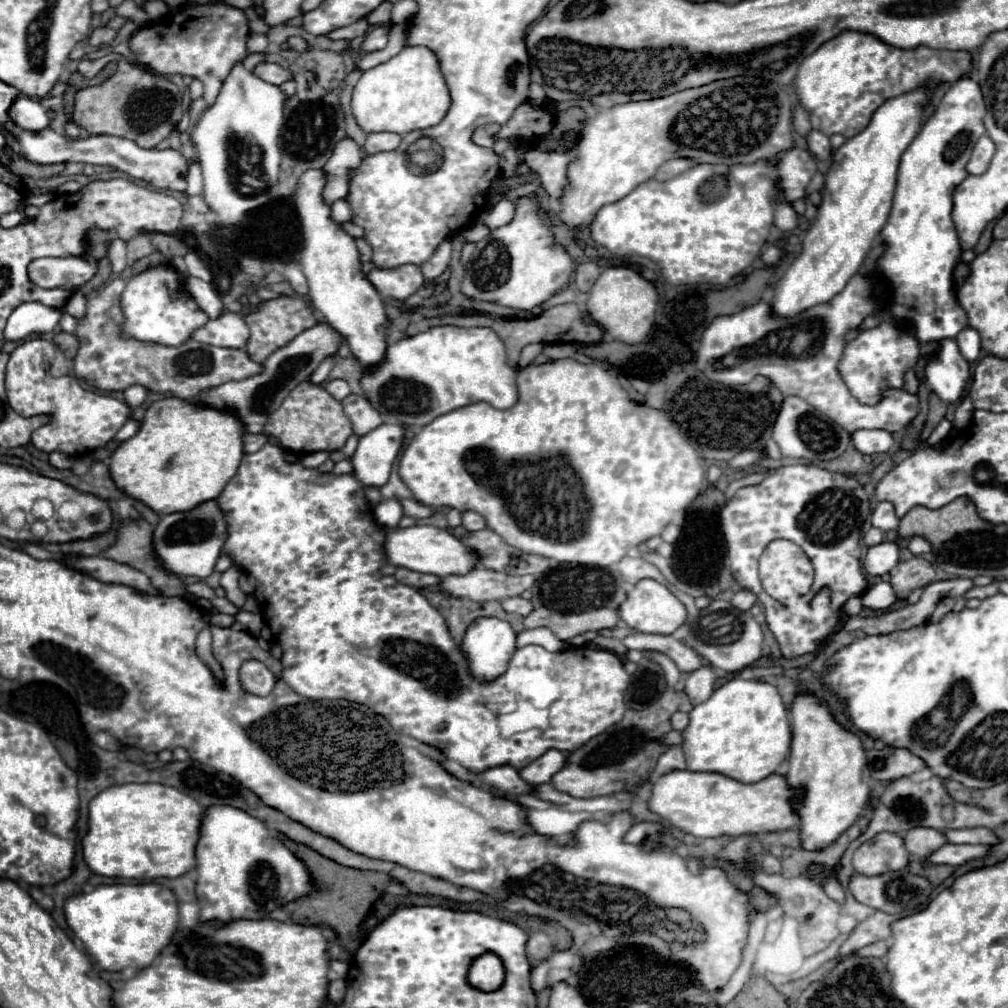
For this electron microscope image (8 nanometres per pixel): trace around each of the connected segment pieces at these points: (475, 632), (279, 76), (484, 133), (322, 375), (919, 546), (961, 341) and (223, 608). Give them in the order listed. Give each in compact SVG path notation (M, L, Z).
M479 617L479 619L475 619L467 627L467 633L461 641L461 649L467 655L467 661L469 661L469 667L471 667L473 675L479 681L491 681L491 679L499 677L507 669L507 663L509 663L511 655L517 649L515 639L517 639L517 633L513 631L513 627L507 621L497 619L497 617Z
M259 63L255 69L253 69L253 73L259 77L259 79L263 79L263 81L269 81L269 83L273 83L273 85L283 85L285 81L289 81L291 77L293 77L293 73L289 71L289 69L283 69L283 67L279 67L279 65L275 65L275 63Z
M483 125L473 133L473 143L481 145L481 147L493 147L495 141L491 139L491 135L497 131L499 131L499 125Z
M327 359L327 361L323 361L313 373L311 373L311 377L309 377L309 381L311 383L317 383L317 385L321 385L325 379L327 379L327 375L329 375L329 371L331 371L331 367L333 367L333 359Z
M913 537L911 541L909 541L909 551L913 553L913 555L921 555L921 553L929 553L931 551L931 545L923 539L923 537Z
M965 327L961 329L961 335L957 335L957 345L961 349L961 353L965 355L967 361L975 361L981 353L981 347L979 347L979 335L973 327Z
M211 597L211 603L213 603L213 607L217 609L217 611L221 611L221 613L229 613L229 615L237 615L241 609L237 607L237 605L233 605L229 599L225 599L225 597Z

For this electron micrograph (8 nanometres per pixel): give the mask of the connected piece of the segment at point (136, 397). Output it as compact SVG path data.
M133 385L133 387L127 387L127 389L123 391L123 395L125 395L125 403L127 403L131 409L137 409L137 407L141 407L141 405L145 403L145 399L147 399L147 389L141 387L141 385Z

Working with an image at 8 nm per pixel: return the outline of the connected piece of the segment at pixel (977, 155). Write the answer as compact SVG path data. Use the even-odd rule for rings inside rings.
M983 135L973 149L973 157L967 165L967 171L971 175L983 175L991 163L993 155L995 155L995 143L987 135Z

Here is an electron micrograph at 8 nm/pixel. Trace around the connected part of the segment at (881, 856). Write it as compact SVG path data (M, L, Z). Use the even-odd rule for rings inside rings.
M877 833L853 853L853 869L863 875L901 871L905 867L907 851L897 833Z

